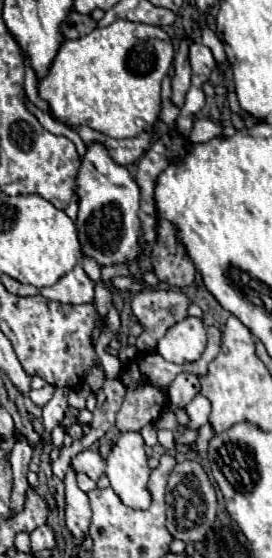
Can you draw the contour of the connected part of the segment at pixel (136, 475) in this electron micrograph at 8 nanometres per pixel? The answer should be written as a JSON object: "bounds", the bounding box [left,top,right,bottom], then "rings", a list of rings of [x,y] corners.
{"bounds":[107,432,151,510],"rings":[[[125,432],[119,434],[109,458],[107,478],[119,500],[135,510],[147,510],[151,494],[147,490],[151,468],[147,466],[147,454],[141,434]]]}

